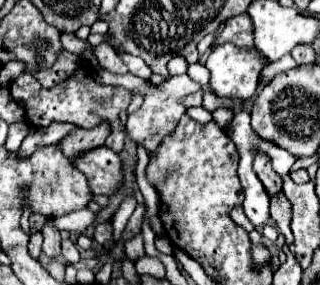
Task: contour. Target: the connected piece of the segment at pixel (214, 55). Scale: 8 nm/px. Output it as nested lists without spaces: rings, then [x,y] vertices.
[[[219,44],[207,56],[205,66],[211,72],[209,84],[217,96],[247,100],[257,92],[263,64],[253,52],[233,44]]]

